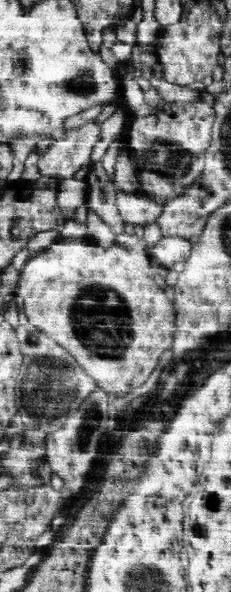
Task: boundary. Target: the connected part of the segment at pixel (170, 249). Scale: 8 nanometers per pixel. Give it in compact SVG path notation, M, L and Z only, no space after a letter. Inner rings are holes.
M162 236L150 247L142 245L155 266L172 268L177 262L185 262L190 254L191 244L187 239L175 236Z

